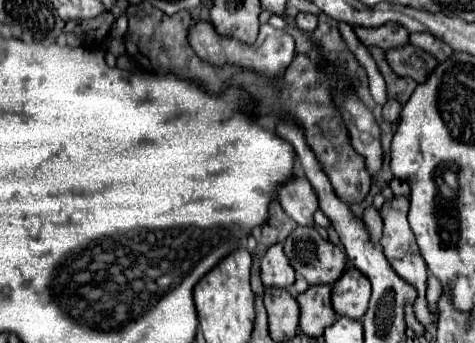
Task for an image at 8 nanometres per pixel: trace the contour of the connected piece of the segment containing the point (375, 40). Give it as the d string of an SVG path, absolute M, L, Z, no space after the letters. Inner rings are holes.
M384 23L380 27L360 27L352 25L356 37L366 45L366 47L380 47L382 51L388 51L392 47L400 47L408 43L408 31L398 25L398 23Z

